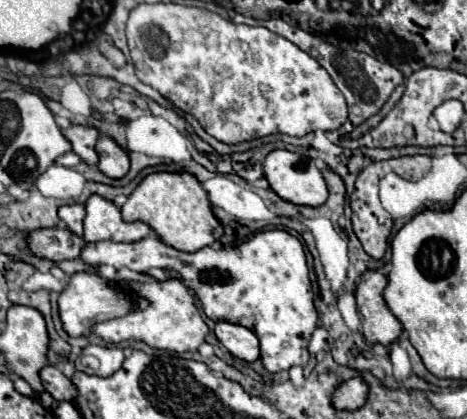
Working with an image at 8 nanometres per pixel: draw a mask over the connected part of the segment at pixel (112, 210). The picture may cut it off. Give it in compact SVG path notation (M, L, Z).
M91 195L85 203L85 233L87 243L97 243L103 239L133 243L143 237L149 237L153 229L141 221L127 223L121 219L121 211L113 201L101 199L101 195Z

